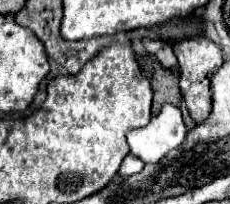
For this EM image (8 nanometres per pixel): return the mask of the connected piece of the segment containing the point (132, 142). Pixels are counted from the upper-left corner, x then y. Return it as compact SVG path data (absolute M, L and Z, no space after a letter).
M165 104L157 116L143 128L131 130L127 134L127 144L131 154L143 162L159 162L169 150L181 146L185 140L185 124L181 110L173 104Z

